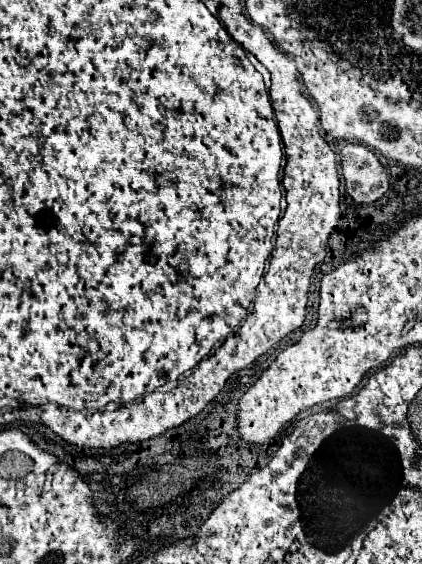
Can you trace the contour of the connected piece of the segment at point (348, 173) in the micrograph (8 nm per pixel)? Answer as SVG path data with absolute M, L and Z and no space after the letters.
M345 145L341 149L341 169L345 191L355 203L373 203L389 189L389 173L377 155L365 145Z

